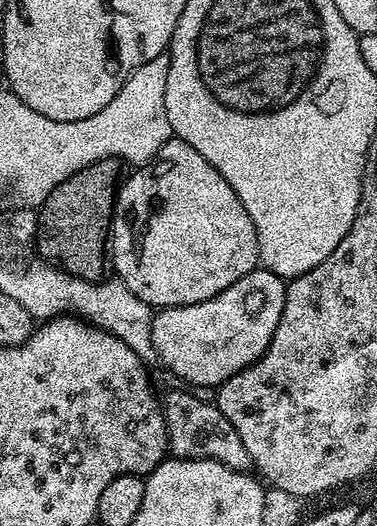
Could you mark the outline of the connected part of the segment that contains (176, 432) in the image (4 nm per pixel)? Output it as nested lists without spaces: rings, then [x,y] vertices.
[[[188,392],[163,393],[164,425],[168,435],[168,452],[181,460],[217,460],[234,470],[243,472],[252,468],[252,460],[238,438],[238,430],[226,422],[215,403],[199,400]]]

